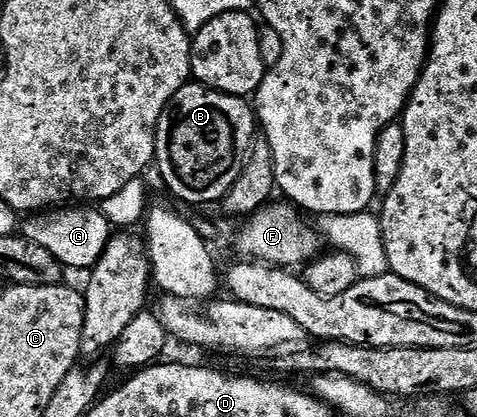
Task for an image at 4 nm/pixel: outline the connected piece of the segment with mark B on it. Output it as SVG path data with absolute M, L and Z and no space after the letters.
M189 81L181 91L174 93L156 126L155 170L160 170L160 179L174 198L184 203L219 204L239 177L240 167L254 143L252 134L257 134L257 131L258 120L253 104L247 98L213 91L202 83Z

